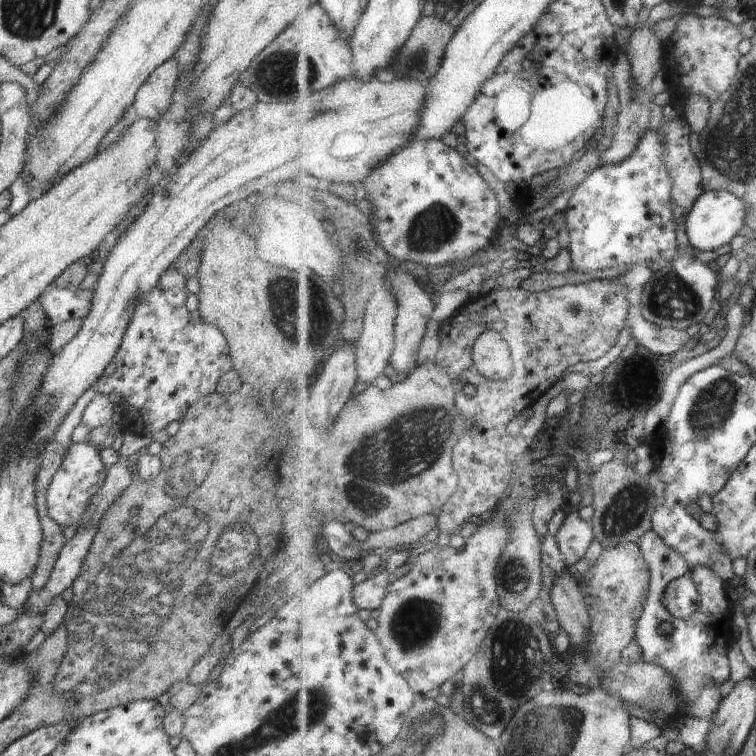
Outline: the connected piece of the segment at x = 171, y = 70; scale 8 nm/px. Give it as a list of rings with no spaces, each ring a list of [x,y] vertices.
[[[176,57],[161,64],[135,94],[133,109],[138,118],[155,119],[170,106],[179,79],[180,65]]]

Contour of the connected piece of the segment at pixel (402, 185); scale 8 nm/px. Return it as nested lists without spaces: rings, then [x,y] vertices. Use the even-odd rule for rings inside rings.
[[[441,137],[418,139],[408,145],[380,165],[362,186],[370,202],[366,210],[373,211],[376,240],[395,262],[408,260],[445,271],[456,262],[466,262],[486,246],[502,242],[502,238],[498,240],[498,230],[503,232],[506,222],[500,214],[496,192],[478,168]]]

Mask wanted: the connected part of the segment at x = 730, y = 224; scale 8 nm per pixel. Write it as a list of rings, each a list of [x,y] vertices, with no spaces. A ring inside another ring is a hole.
[[[707,190],[686,216],[687,231],[692,246],[698,250],[718,250],[730,244],[744,228],[747,212],[747,202],[739,195],[725,190]]]

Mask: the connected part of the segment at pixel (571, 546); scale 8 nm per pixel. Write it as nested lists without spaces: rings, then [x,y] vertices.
[[[579,511],[569,512],[564,526],[557,534],[562,552],[571,567],[578,564],[596,540],[595,528],[590,521],[582,519]]]

